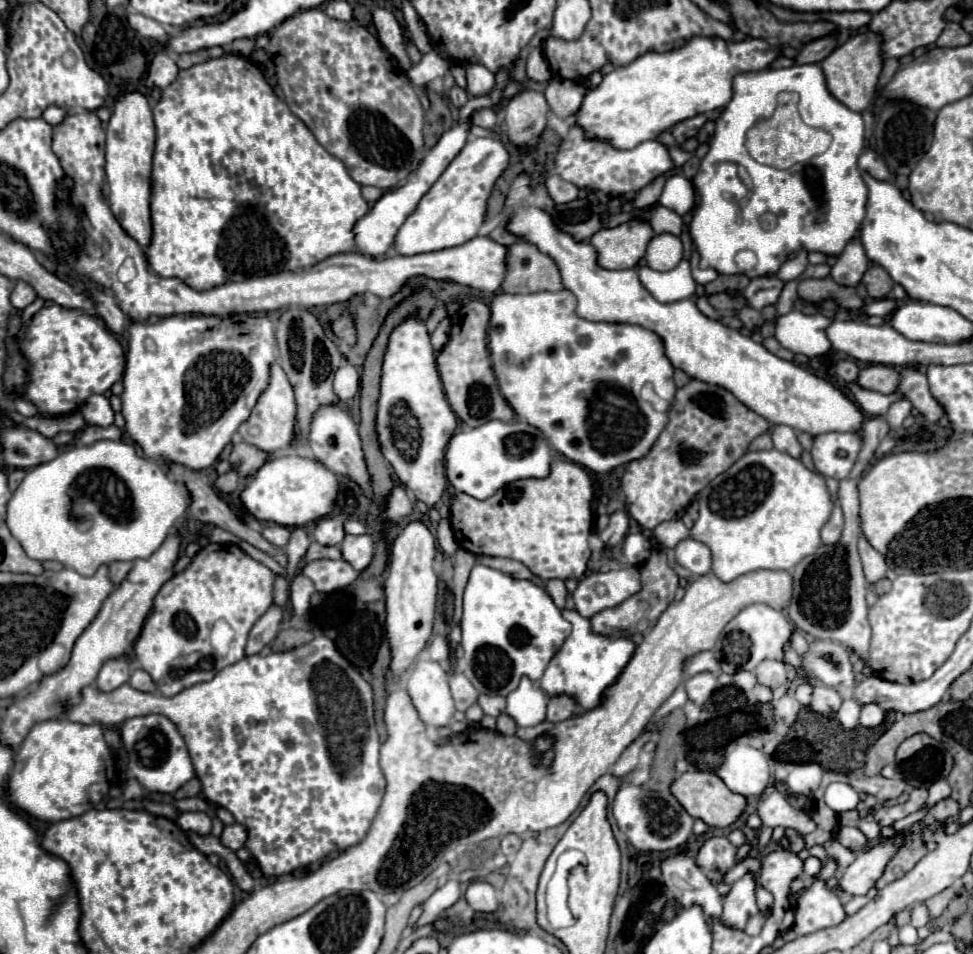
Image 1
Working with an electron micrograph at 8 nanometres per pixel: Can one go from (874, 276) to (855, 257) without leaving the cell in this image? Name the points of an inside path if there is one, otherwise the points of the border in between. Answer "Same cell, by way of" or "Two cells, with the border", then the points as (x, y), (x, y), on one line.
Two cells, with the border (861, 282), (861, 279), (863, 278), (865, 271), (867, 271), (871, 263)

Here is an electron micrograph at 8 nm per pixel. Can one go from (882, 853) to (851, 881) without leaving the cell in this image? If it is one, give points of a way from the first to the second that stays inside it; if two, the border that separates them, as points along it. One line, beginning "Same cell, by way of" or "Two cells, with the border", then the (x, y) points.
Same cell, by way of (856, 881)

